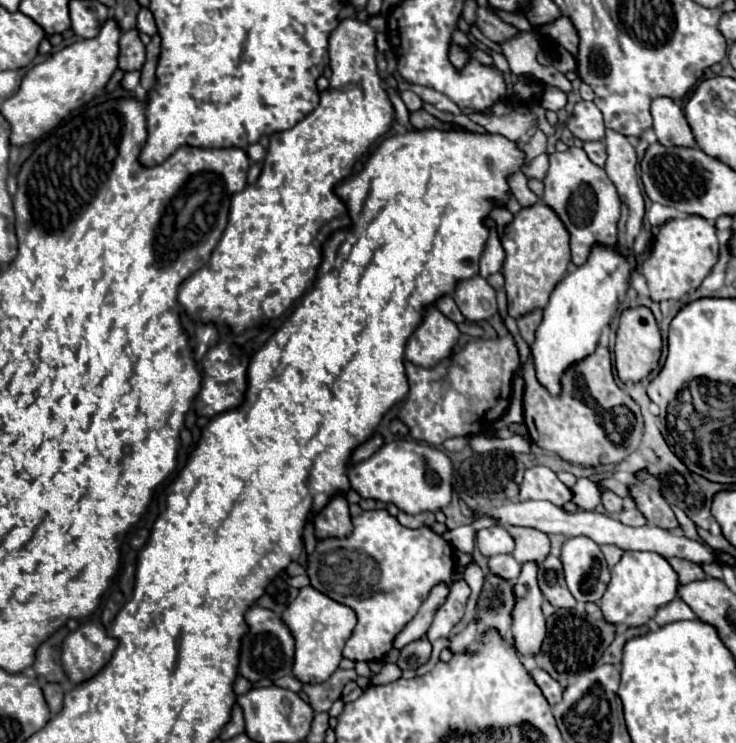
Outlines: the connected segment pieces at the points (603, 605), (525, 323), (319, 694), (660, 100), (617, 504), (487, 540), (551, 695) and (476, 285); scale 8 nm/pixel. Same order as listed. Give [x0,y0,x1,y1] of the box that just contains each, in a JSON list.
[[598,551,680,627],[516,309,542,345],[302,669,356,713],[652,97,694,147],[602,491,624,515],[476,525,514,557],[530,667,564,705],[452,275,498,321]]

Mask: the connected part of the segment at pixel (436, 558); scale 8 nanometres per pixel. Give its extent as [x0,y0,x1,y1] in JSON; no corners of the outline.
[308,509,456,661]

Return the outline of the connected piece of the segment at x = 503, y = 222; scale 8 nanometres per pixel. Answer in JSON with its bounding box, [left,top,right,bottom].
[490,207,512,237]

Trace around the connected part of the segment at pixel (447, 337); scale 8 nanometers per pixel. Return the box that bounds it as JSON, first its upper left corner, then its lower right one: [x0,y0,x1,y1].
[404,305,460,367]

